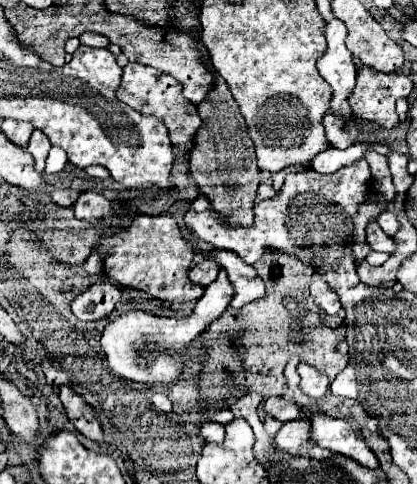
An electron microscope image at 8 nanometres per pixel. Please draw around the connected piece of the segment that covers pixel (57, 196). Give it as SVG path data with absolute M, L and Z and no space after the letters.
M58 189L54 193L54 203L56 205L62 205L62 207L72 207L72 203L76 201L80 191L74 191L74 189Z

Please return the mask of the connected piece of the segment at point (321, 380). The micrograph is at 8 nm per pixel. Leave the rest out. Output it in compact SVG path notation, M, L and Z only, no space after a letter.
M300 363L298 365L298 375L300 375L300 391L304 395L308 395L312 399L312 403L316 403L318 399L322 399L328 391L328 377L324 377L322 373L318 373L314 367Z

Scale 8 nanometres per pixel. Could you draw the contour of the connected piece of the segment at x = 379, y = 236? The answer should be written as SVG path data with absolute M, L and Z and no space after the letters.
M374 217L368 227L366 227L366 243L370 245L370 249L374 251L394 251L394 243L392 237L388 237L380 225L378 225L378 217Z

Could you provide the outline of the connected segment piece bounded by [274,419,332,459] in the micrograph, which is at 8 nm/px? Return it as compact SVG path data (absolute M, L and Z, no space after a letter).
M296 419L282 423L280 431L274 437L274 445L280 451L286 451L290 455L304 455L304 457L318 457L318 459L330 459L332 453L326 449L320 449L310 439L310 423L306 419Z

